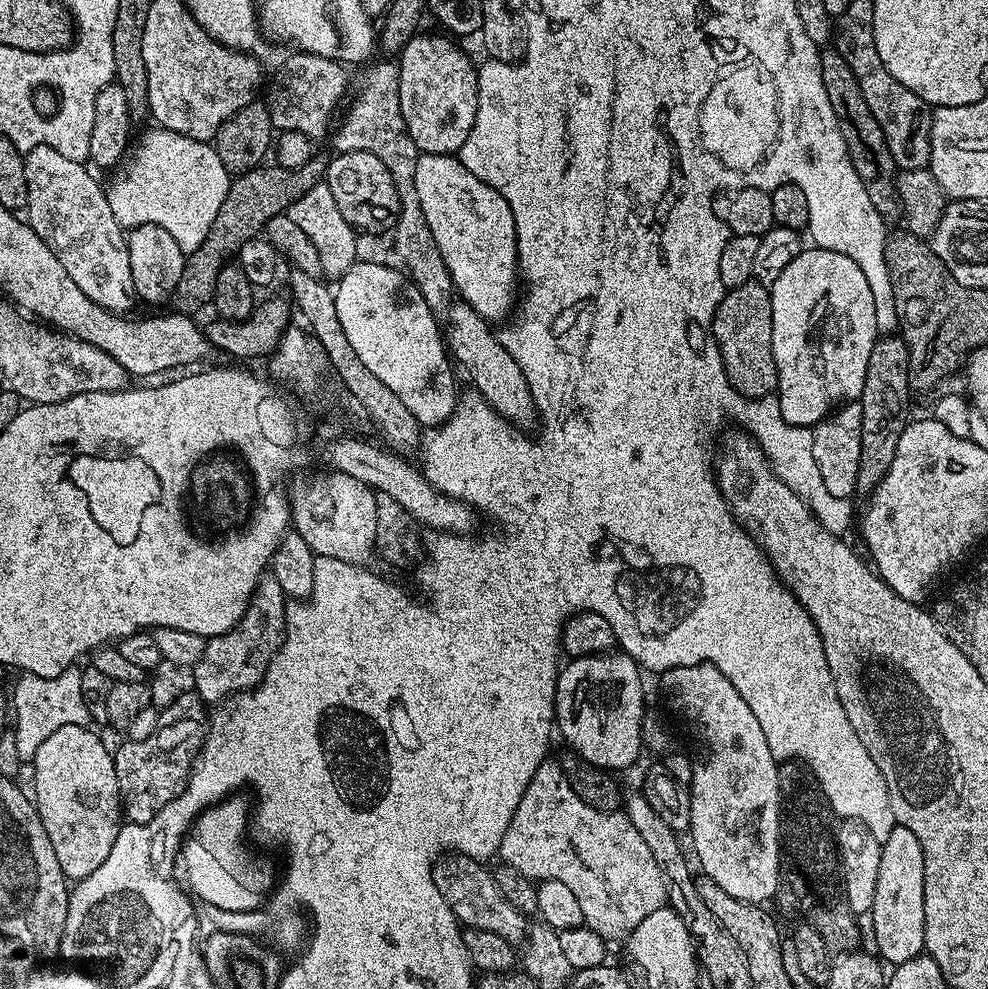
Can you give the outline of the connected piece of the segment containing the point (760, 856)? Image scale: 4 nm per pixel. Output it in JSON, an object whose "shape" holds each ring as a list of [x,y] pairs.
{"shape":[[[695,664],[667,668],[659,677],[660,684],[672,695],[676,708],[696,727],[705,752],[692,768],[688,832],[692,836],[692,848],[700,859],[699,871],[710,877],[726,894],[745,900],[748,904],[763,905],[771,901],[780,887],[780,787],[778,786],[778,762],[766,746],[766,734],[754,718],[746,698],[734,690],[734,682],[712,664]]]}

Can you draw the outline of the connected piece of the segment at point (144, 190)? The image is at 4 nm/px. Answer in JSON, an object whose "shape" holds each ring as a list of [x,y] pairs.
{"shape":[[[152,126],[152,129],[141,138],[140,145],[135,148],[136,145],[131,149],[127,159],[115,169],[116,177],[113,178],[112,185],[107,185],[106,188],[110,210],[114,210],[114,218],[125,230],[147,224],[162,226],[162,230],[166,230],[166,234],[170,234],[170,238],[178,242],[185,254],[198,250],[206,234],[210,234],[210,225],[213,224],[222,202],[226,199],[230,173],[226,166],[222,166],[222,158],[218,158],[211,143],[186,138],[182,134],[174,134],[159,126]]]}

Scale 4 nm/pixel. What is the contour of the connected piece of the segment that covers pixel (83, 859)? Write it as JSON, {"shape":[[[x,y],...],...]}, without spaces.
{"shape":[[[82,725],[62,726],[38,746],[30,763],[31,799],[42,818],[42,826],[46,826],[46,838],[54,846],[58,866],[62,866],[65,877],[72,882],[94,874],[106,862],[122,827],[114,756],[100,741],[99,734],[91,730]]]}

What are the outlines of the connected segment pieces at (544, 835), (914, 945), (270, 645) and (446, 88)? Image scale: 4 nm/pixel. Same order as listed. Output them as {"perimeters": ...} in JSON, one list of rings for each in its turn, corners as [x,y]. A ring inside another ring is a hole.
{"perimeters":[[[[552,758],[544,759],[538,766],[538,770],[534,770],[534,776],[530,778],[530,784],[526,786],[526,790],[518,802],[518,808],[514,810],[514,816],[510,818],[510,824],[506,826],[506,834],[502,834],[498,856],[503,863],[514,866],[514,870],[518,870],[518,874],[526,874],[526,878],[530,881],[557,880],[566,885],[578,897],[586,927],[597,932],[601,941],[604,942],[608,942],[608,940],[627,941],[630,933],[638,926],[638,922],[642,922],[642,918],[646,918],[646,914],[654,914],[654,910],[665,907],[670,891],[670,885],[665,880],[658,862],[654,862],[654,854],[650,854],[650,846],[646,846],[642,834],[638,834],[638,830],[634,828],[634,822],[630,822],[627,811],[603,812],[602,810],[594,810],[594,806],[586,806],[586,802],[582,802],[582,798],[578,798],[578,794],[574,794],[570,782],[564,777],[564,771],[560,769],[559,763]]],[[[896,824],[886,837],[886,842],[880,845],[880,853],[882,858],[878,861],[878,883],[874,890],[874,906],[870,913],[872,936],[876,939],[875,951],[879,959],[895,966],[902,962],[910,962],[910,958],[924,952],[926,898],[922,845],[911,830]]],[[[271,574],[261,576],[248,600],[240,621],[229,632],[211,637],[205,643],[202,658],[190,670],[191,687],[205,702],[223,702],[238,692],[246,692],[256,687],[268,663],[280,649],[284,641],[284,610],[286,597],[278,578]]],[[[444,34],[439,35],[414,35],[398,53],[398,94],[406,130],[417,150],[421,153],[450,156],[459,153],[462,142],[466,142],[466,138],[472,133],[474,114],[478,114],[478,68],[475,63],[472,65],[471,58],[456,45],[459,43],[455,39]]]]}

